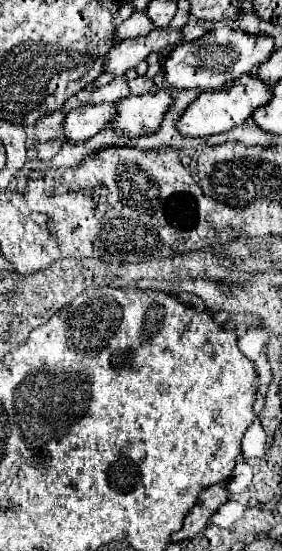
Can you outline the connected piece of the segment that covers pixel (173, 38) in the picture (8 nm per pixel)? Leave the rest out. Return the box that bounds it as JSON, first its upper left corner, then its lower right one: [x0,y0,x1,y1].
[103,28,181,78]

